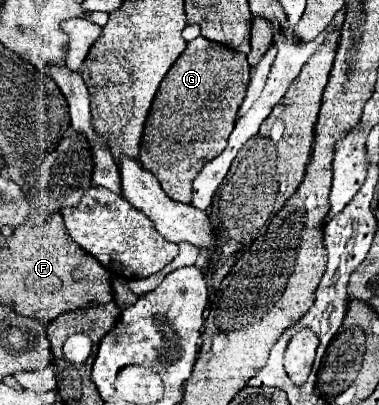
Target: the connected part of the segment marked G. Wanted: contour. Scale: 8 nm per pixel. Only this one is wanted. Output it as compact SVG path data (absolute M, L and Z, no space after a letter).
M198 36L188 42L180 60L164 76L146 120L138 160L158 178L172 200L190 204L192 180L206 162L226 148L238 108L246 96L248 74L250 64L242 52Z

